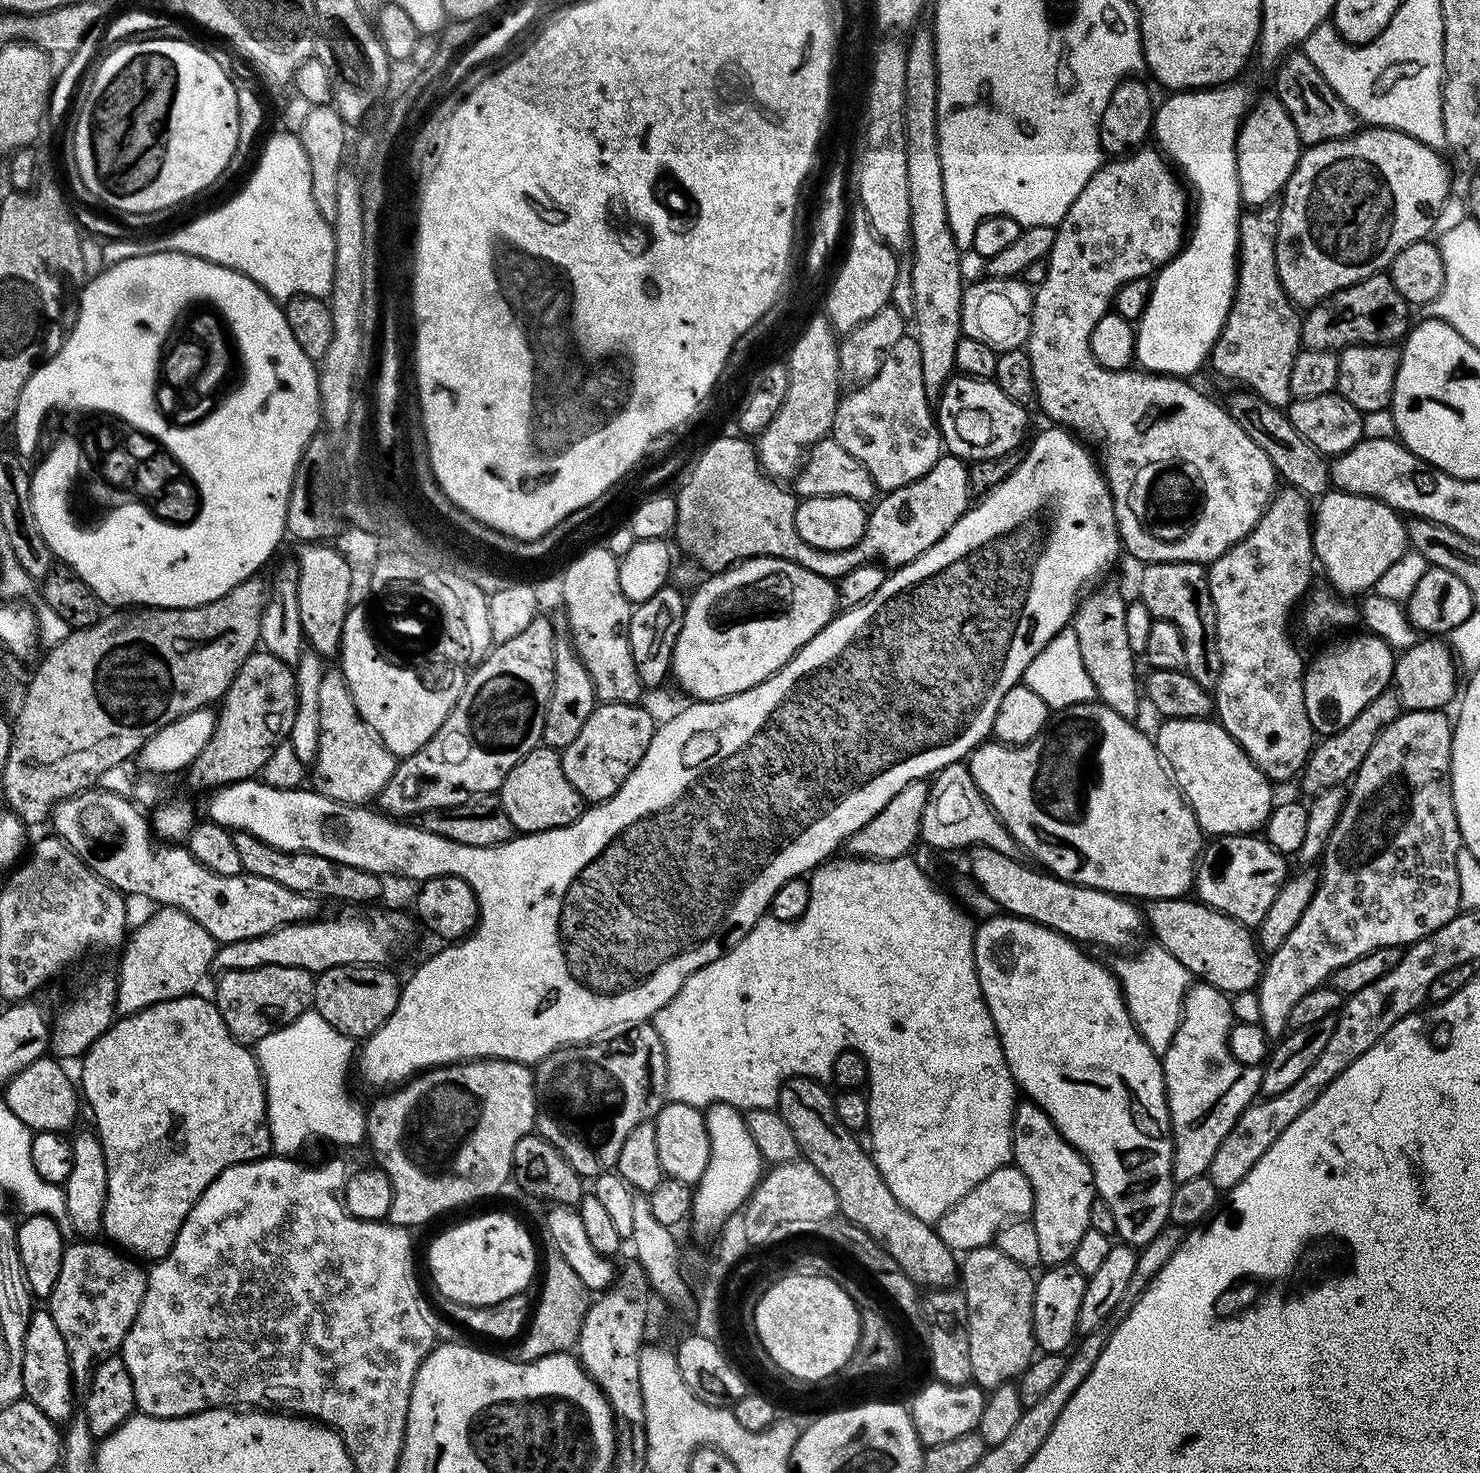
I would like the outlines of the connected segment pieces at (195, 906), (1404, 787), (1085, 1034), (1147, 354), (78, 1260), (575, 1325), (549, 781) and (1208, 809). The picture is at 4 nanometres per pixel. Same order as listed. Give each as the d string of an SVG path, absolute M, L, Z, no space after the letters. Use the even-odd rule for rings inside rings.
M93 786L58 802L52 809L50 824L56 827L55 835L64 840L94 874L117 891L129 897L145 896L148 900L157 900L157 905L190 914L190 918L220 944L258 938L283 924L300 924L317 915L317 897L286 890L286 886L278 886L278 882L270 882L270 878L214 874L199 864L187 847L161 846L154 839L149 817L145 813L143 816L131 799L128 801L100 787L104 786Z
M1440 710L1434 712L1401 711L1397 720L1390 722L1390 726L1386 726L1386 730L1382 730L1382 734L1378 734L1378 742L1374 742L1374 746L1370 746L1370 754L1366 754L1366 762L1362 762L1362 766L1350 781L1350 787L1347 789L1342 806L1342 814L1338 814L1338 822L1324 847L1324 855L1318 864L1318 883L1314 898L1310 902L1310 906L1306 906L1302 918L1298 918L1298 926L1294 926L1294 930L1290 930L1290 938L1286 938L1286 942L1282 942L1282 946L1278 946L1278 950L1267 957L1264 970L1260 974L1260 983L1255 989L1255 994L1262 1006L1262 1017L1288 1017L1290 1010L1294 1010L1294 1002L1298 1002L1298 998L1302 998L1302 994L1317 988L1318 982L1327 981L1332 972L1346 966L1346 962L1354 962L1354 958L1362 958L1362 954L1370 954L1370 950L1378 950L1382 946L1403 949L1407 945L1418 942L1426 934L1446 926L1446 922L1453 920L1461 911L1456 859L1462 850L1462 841L1452 793L1454 724L1444 715L1445 713Z
M996 914L989 920L984 920L975 925L976 937L974 938L974 962L978 982L982 986L982 998L990 1010L990 1018L994 1018L994 1026L998 1030L998 1038L1002 1042L1004 1057L1012 1075L1012 1081L1017 1089L1027 1099L1033 1100L1043 1112L1054 1122L1054 1126L1083 1154L1090 1170L1094 1174L1096 1194L1099 1199L1110 1206L1110 1214L1114 1214L1116 1236L1123 1243L1139 1250L1158 1235L1169 1223L1168 1211L1174 1181L1172 1178L1172 1123L1168 1117L1168 1094L1164 1090L1164 1066L1161 1057L1138 1034L1134 1022L1128 1013L1124 1001L1124 991L1115 975L1107 967L1104 968L1096 960L1087 956L1085 949L1075 940L1068 939L1060 932L1050 930L1046 926L1036 924L1033 920L1024 920L1020 916Z
M1240 82L1176 90L1169 96L1172 97L1161 104L1159 101L1155 109L1155 143L1186 181L1194 197L1194 219L1184 247L1152 280L1152 293L1135 325L1134 360L1149 372L1188 378L1203 364L1205 367L1211 357L1236 292L1238 226L1242 215L1236 139L1240 123L1248 115L1250 99Z
M103 1241L75 1242L64 1249L58 1281L46 1308L66 1342L73 1377L80 1380L91 1375L98 1359L115 1353L123 1345L145 1296L147 1271L115 1247L100 1243Z
M557 1248L547 1249L548 1257L542 1260L542 1276L544 1281L540 1284L540 1301L535 1301L534 1311L526 1325L526 1331L519 1341L519 1359L537 1360L555 1352L568 1352L575 1349L580 1342L582 1322L588 1313L590 1303L590 1290L578 1278L578 1274L570 1267L570 1262L562 1258Z
M547 746L530 750L530 754L506 774L498 795L506 818L510 818L513 829L520 834L569 828L586 811L586 801L570 786L562 771L560 752Z
M1165 719L1163 723L1154 732L1156 749L1176 787L1192 807L1201 833L1212 832L1213 837L1259 833L1274 807L1273 781L1254 766L1242 746L1215 719Z

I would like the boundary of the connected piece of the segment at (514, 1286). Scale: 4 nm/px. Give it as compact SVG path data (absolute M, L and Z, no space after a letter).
M488 1212L485 1216L476 1216L473 1220L464 1220L461 1224L456 1224L453 1228L445 1230L441 1236L436 1236L432 1240L432 1245L428 1248L428 1268L432 1271L432 1280L436 1283L439 1294L445 1300L453 1300L454 1302L462 1302L463 1304L473 1304L474 1306L486 1306L494 1302L502 1302L502 1298L510 1298L510 1294L518 1294L525 1291L532 1280L532 1275L538 1272L538 1256L536 1260L536 1248L532 1245L532 1236L515 1220L512 1216L507 1216L504 1212Z

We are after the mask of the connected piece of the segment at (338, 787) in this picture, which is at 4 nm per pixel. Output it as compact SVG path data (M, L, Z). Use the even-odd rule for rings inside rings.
M336 666L322 674L318 689L318 730L318 750L310 768L311 787L326 798L343 804L364 806L375 801L396 773L398 760L358 714L344 673Z

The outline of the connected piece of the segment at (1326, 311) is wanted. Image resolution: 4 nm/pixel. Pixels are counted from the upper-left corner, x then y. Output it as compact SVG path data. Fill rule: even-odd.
M1367 276L1349 288L1339 288L1307 309L1300 322L1300 342L1305 349L1331 353L1351 344L1396 344L1408 334L1408 312L1410 305L1394 290L1389 276Z

